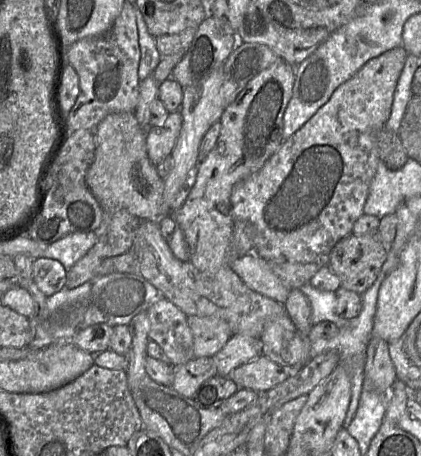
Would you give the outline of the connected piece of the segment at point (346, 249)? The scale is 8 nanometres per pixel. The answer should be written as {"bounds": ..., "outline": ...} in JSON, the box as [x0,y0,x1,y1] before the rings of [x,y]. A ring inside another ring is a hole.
{"bounds":[327,234,387,295],"outline":[[[350,234],[332,249],[327,265],[340,280],[341,287],[363,295],[375,282],[387,256],[387,249],[376,235]]]}

